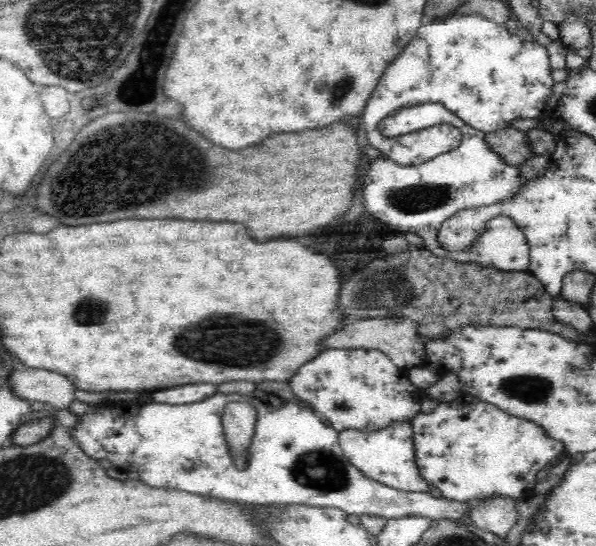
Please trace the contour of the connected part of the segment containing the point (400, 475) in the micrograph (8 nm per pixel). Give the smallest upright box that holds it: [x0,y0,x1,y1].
[339,422,430,492]

